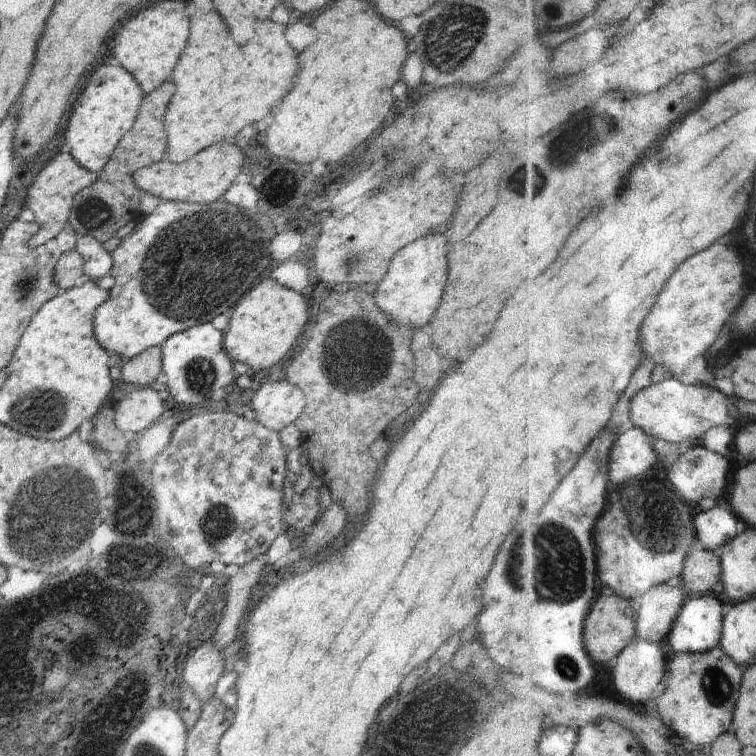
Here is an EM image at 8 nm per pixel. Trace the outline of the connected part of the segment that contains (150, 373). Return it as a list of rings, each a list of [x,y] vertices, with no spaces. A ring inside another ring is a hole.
[[[161,347],[144,350],[121,368],[121,379],[128,384],[148,387],[163,373]]]

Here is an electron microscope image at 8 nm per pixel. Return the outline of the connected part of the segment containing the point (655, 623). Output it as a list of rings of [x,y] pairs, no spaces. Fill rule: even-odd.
[[[662,584],[650,590],[642,600],[644,604],[638,622],[638,636],[648,642],[658,643],[666,640],[684,608],[684,590],[678,586]]]

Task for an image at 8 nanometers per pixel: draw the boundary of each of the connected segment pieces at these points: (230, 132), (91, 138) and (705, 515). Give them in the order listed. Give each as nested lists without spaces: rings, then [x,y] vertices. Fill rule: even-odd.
[[[214,10],[208,14],[196,12],[189,18],[189,26],[190,36],[186,48],[172,72],[176,94],[168,104],[168,112],[164,115],[168,138],[166,160],[173,163],[190,160],[197,152],[214,143],[232,140],[244,126],[262,120],[270,112],[270,108],[290,92],[292,80],[298,70],[296,54],[290,50],[290,46],[284,40],[284,28],[270,20],[256,24],[256,34],[260,36],[264,48],[254,46],[254,42],[248,42],[246,46],[238,46],[232,40],[224,20]]]
[[[102,63],[91,72],[88,86],[77,94],[77,98],[78,102],[68,120],[66,134],[60,142],[70,146],[69,153],[82,168],[99,176],[122,136],[134,126],[144,100],[143,90],[122,66]]]
[[[724,506],[702,512],[696,520],[696,526],[700,540],[710,550],[718,550],[726,546],[740,534],[740,520],[734,516],[734,512],[726,510]]]

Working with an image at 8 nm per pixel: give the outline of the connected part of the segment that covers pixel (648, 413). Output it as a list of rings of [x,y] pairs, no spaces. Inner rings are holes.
[[[670,378],[664,382],[658,382],[646,390],[642,390],[631,404],[632,419],[636,426],[643,428],[654,436],[656,440],[668,442],[681,442],[694,440],[696,444],[701,443],[702,436],[716,428],[724,425],[729,427],[736,420],[740,420],[737,413],[738,397],[727,396],[724,392],[710,386],[686,385],[678,378]]]

